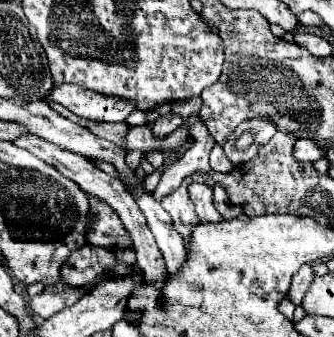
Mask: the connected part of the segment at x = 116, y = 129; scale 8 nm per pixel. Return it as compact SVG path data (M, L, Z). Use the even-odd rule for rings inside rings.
M48 100L47 103L53 110L57 111L63 117L68 118L69 120L83 127L87 127L87 129L89 129L94 135L105 138L127 151L127 146L125 145L123 137L125 137L129 127L125 122L106 123L88 121L87 119L71 113L71 111L69 111L67 108L55 103L54 101Z

